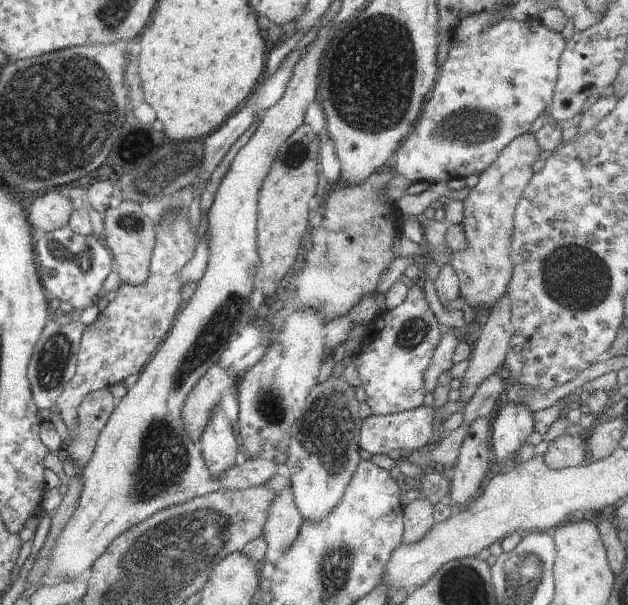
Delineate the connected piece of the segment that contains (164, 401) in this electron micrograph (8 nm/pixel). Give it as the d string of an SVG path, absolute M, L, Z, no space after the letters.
M331 22L327 26L321 27L315 35L315 39L311 42L305 49L304 52L299 56L295 67L293 68L293 73L285 86L285 91L283 95L279 98L279 101L268 107L263 111L263 116L261 121L257 124L257 129L255 133L251 136L251 139L237 152L234 160L231 162L225 177L221 180L218 190L216 191L213 205L208 211L208 252L209 259L207 262L207 267L203 277L198 281L197 288L195 292L192 293L192 297L186 301L185 305L182 307L178 313L175 325L169 330L165 341L158 347L158 350L154 353L154 356L150 359L150 362L142 369L139 379L134 383L131 389L128 389L127 394L121 398L119 405L113 410L110 418L105 424L105 427L100 431L99 437L97 438L93 455L88 461L88 465L83 469L79 469L82 475L82 490L78 499L78 504L76 510L73 512L71 519L66 523L65 529L60 533L57 538L55 547L52 551L52 558L50 559L50 569L48 573L43 577L43 585L55 585L55 583L61 583L61 581L67 581L67 579L80 579L86 577L89 572L90 567L93 562L102 554L107 551L110 543L116 537L122 535L124 531L127 531L130 527L137 526L138 523L145 521L150 515L153 515L156 511L160 509L165 509L166 507L171 507L180 503L185 503L190 499L210 494L216 491L228 490L248 490L252 487L257 487L263 485L270 477L273 477L277 473L277 467L272 460L264 460L263 458L249 458L248 460L239 461L232 465L231 468L225 469L222 474L214 476L210 474L210 471L206 468L204 464L204 459L202 458L202 451L194 446L192 439L187 437L184 433L184 423L182 422L181 410L183 409L184 401L186 400L189 392L195 387L195 384L207 373L208 369L211 369L215 364L219 364L219 357L221 353L227 349L227 346L231 341L235 341L241 333L241 329L246 325L253 323L254 310L251 307L251 292L254 290L254 277L257 273L257 268L260 265L260 257L257 251L257 218L258 218L258 195L261 189L263 180L265 176L269 173L270 167L273 165L274 159L277 157L277 152L279 148L285 143L286 139L289 139L290 135L293 135L300 125L303 125L303 116L307 107L317 101L318 97L316 95L318 90L318 82L320 77L320 67L323 59L323 51L327 47L328 42L333 36L334 30L331 26Z

